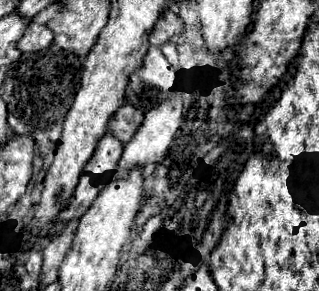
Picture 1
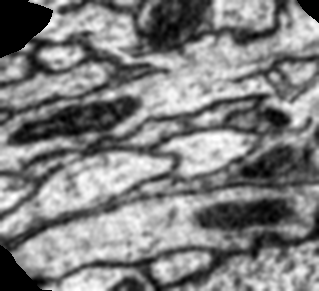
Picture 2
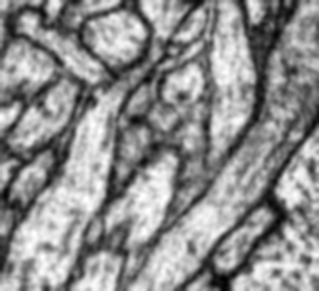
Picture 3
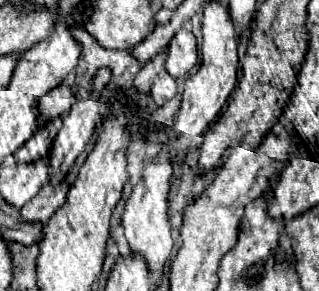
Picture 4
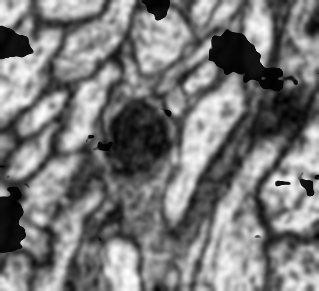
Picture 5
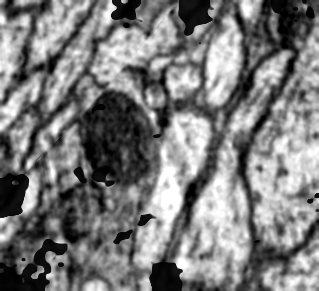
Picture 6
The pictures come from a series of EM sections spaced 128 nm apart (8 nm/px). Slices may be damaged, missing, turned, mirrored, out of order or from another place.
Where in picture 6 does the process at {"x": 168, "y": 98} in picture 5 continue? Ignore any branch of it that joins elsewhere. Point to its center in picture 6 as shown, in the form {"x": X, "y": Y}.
{"x": 156, "y": 98}

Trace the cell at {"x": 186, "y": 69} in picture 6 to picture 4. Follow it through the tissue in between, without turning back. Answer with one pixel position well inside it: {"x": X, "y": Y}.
{"x": 184, "y": 55}

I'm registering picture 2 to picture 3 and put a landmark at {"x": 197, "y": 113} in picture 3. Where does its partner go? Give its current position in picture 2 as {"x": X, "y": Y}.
{"x": 273, "y": 145}

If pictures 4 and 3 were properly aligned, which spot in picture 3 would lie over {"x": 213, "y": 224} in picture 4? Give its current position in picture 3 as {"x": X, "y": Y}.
{"x": 180, "y": 255}

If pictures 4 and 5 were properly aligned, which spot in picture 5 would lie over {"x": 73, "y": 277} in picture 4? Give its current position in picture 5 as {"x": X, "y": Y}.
{"x": 49, "y": 281}

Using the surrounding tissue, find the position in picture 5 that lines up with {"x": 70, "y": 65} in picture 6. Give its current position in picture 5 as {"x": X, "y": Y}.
{"x": 125, "y": 54}

